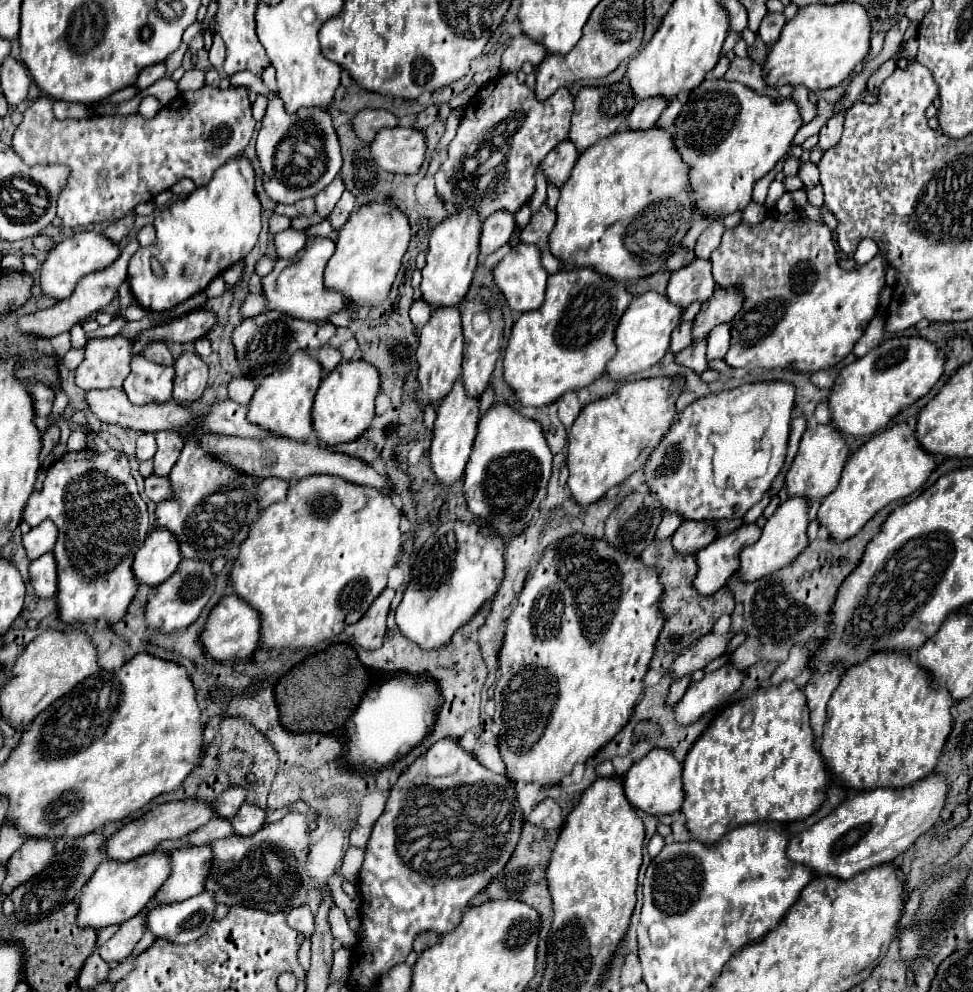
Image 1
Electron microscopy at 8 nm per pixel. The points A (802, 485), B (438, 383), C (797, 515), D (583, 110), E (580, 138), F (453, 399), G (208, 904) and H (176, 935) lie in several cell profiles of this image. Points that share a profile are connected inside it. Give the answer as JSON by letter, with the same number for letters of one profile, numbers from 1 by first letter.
{"A":1,"B":2,"C":3,"D":4,"E":4,"F":5,"G":6,"H":6}

